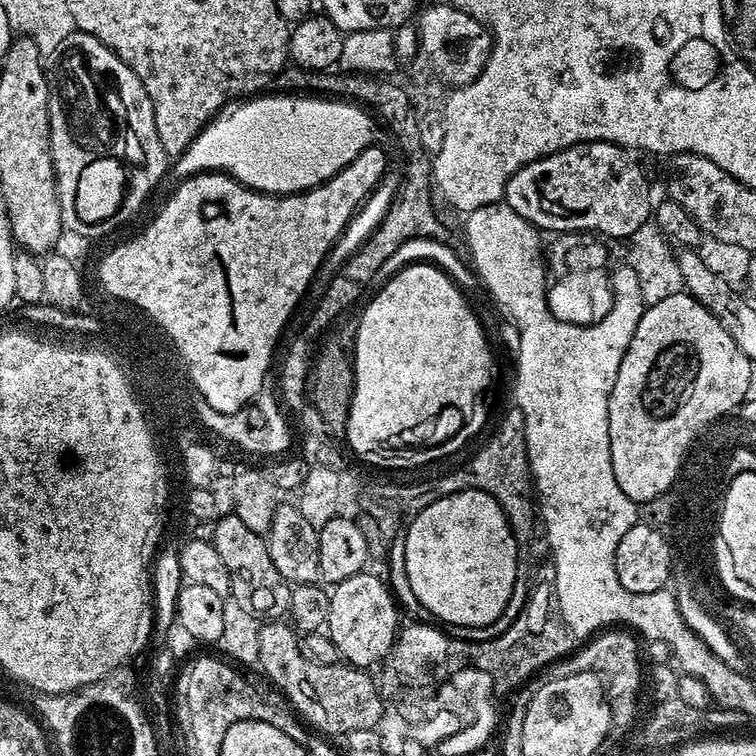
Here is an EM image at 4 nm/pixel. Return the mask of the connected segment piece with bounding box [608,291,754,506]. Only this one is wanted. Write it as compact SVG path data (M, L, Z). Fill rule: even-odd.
M688 292L676 293L662 298L657 305L645 307L638 330L634 330L634 338L630 338L630 346L618 366L618 378L614 378L614 390L610 390L608 399L610 462L622 494L641 506L672 490L668 480L672 480L672 472L680 464L680 452L686 450L684 444L716 412L727 417L743 405L753 373L754 364L738 348L722 322Z

